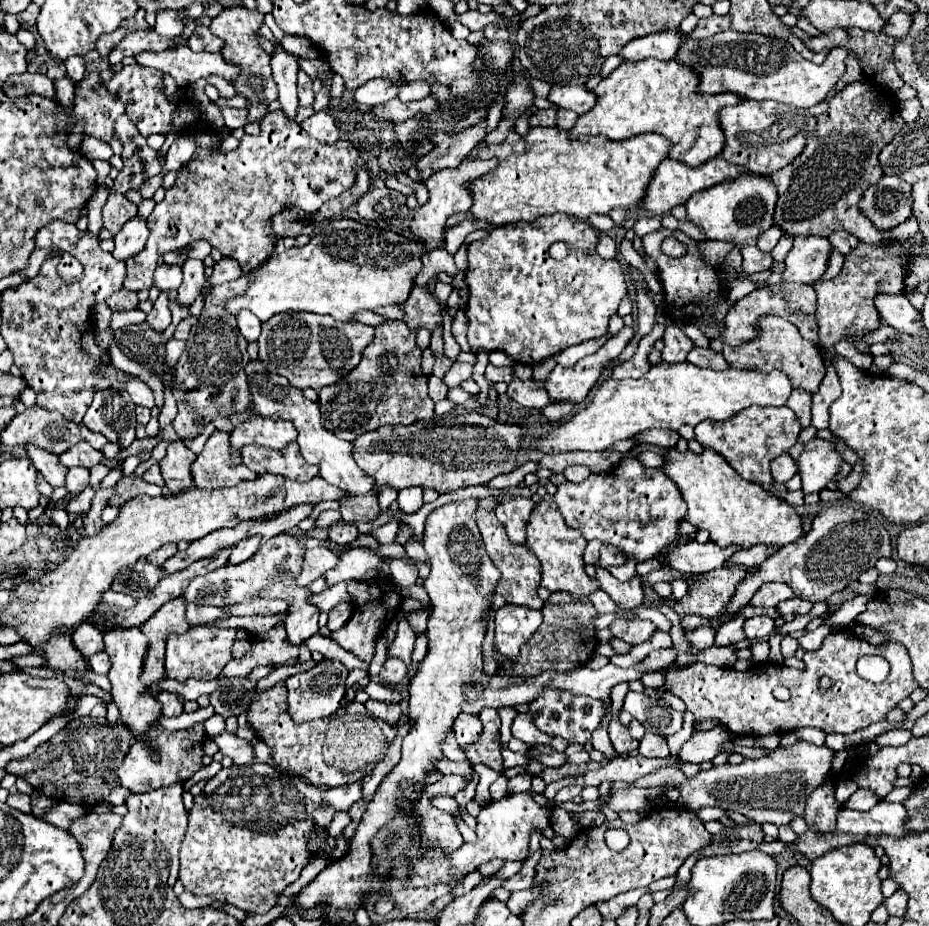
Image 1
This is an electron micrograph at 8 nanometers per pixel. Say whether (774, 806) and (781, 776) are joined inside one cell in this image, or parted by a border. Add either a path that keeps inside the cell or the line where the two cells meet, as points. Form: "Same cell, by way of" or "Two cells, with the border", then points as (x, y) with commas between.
Same cell, by way of (771, 792)

